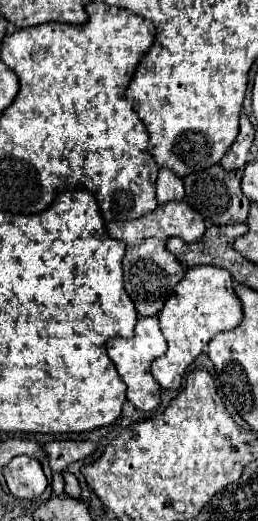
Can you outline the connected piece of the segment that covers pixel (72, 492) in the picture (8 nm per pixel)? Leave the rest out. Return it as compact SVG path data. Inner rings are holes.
M63 472L63 478L65 478L65 494L69 494L73 498L79 498L81 488L79 488L79 482L75 480L75 476L69 474L69 472Z

